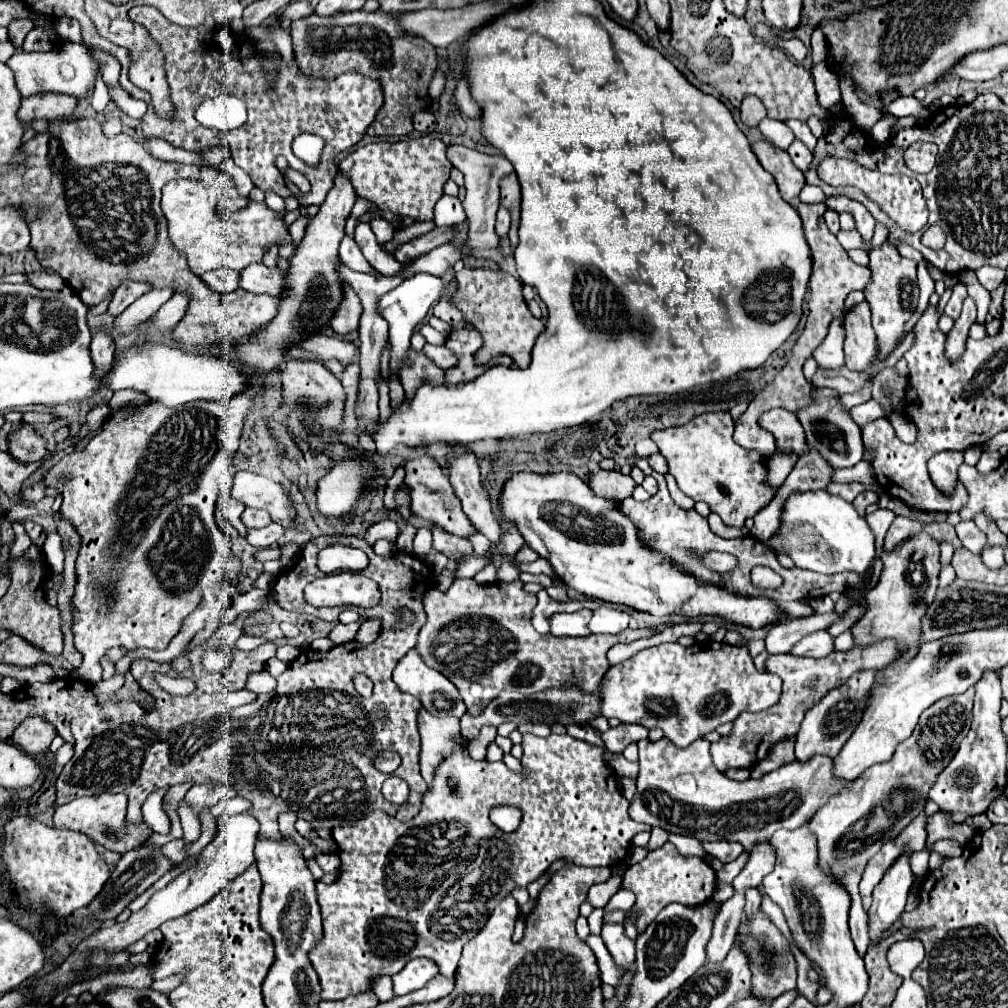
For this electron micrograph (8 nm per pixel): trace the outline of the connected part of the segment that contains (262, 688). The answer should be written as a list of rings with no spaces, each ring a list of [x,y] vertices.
[[[257,672],[257,674],[251,674],[249,676],[249,688],[251,688],[251,692],[255,692],[255,694],[263,694],[263,692],[273,692],[275,690],[275,686],[277,686],[277,682],[275,682],[275,678],[269,674],[269,672]]]

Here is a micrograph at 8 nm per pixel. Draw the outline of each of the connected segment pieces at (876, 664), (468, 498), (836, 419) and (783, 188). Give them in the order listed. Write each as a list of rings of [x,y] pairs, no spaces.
[[[887,638],[887,642],[877,642],[875,646],[867,646],[867,648],[853,646],[847,652],[833,650],[831,654],[827,654],[827,658],[817,658],[817,660],[815,658],[799,658],[799,656],[791,656],[791,654],[769,656],[765,660],[767,672],[777,674],[783,680],[783,694],[781,694],[779,702],[757,714],[751,714],[751,712],[739,714],[739,718],[733,722],[731,734],[721,736],[715,744],[711,744],[713,764],[717,764],[717,768],[721,772],[727,768],[753,768],[755,764],[759,764],[761,760],[767,758],[769,750],[777,742],[797,734],[803,714],[811,706],[815,706],[815,702],[819,702],[819,698],[823,698],[823,694],[835,690],[835,686],[841,686],[843,682],[847,682],[847,678],[851,678],[851,674],[855,674],[859,670],[883,670],[887,664],[897,660],[901,654],[903,654],[903,650],[901,650],[899,642],[891,642],[891,638]]]
[[[465,450],[461,454],[449,454],[447,464],[451,486],[463,504],[463,512],[481,534],[485,534],[493,544],[497,544],[503,534],[501,520],[493,516],[487,488],[481,482],[479,460],[473,452]]]
[[[817,388],[817,390],[813,390],[811,404],[807,408],[799,410],[797,418],[799,418],[801,426],[805,428],[807,442],[813,444],[823,454],[823,458],[827,458],[827,462],[831,466],[851,468],[851,466],[855,466],[863,458],[861,428],[853,422],[849,410],[845,410],[841,406],[839,394],[835,390],[829,390],[829,388]]]
[[[765,140],[751,144],[751,150],[757,154],[761,166],[775,176],[781,196],[787,202],[797,202],[797,196],[799,196],[801,188],[805,186],[805,176],[791,162],[791,156],[787,154],[787,150],[781,150]]]

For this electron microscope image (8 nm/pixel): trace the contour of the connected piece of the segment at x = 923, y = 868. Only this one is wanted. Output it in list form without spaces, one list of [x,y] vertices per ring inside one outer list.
[[[921,850],[911,854],[911,872],[913,874],[927,874],[927,862],[929,862],[929,852]]]

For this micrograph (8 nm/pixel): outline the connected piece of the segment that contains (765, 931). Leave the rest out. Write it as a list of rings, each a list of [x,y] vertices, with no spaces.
[[[765,912],[753,914],[751,918],[743,918],[739,924],[735,940],[747,950],[747,958],[751,962],[751,996],[771,1004],[777,996],[791,990],[791,980],[797,980],[797,962],[791,952],[789,940],[779,932],[779,928],[769,920]]]

